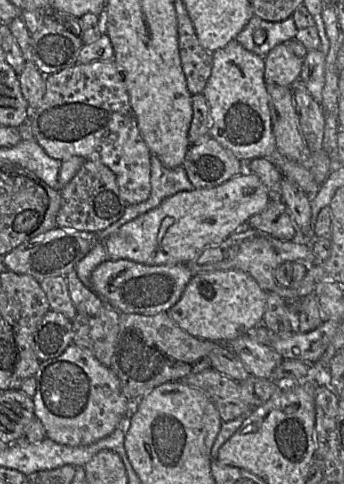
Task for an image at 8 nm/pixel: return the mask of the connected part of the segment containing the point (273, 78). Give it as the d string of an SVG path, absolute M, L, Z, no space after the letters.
M285 43L276 45L265 56L266 85L293 87L299 81L303 59L297 57Z

